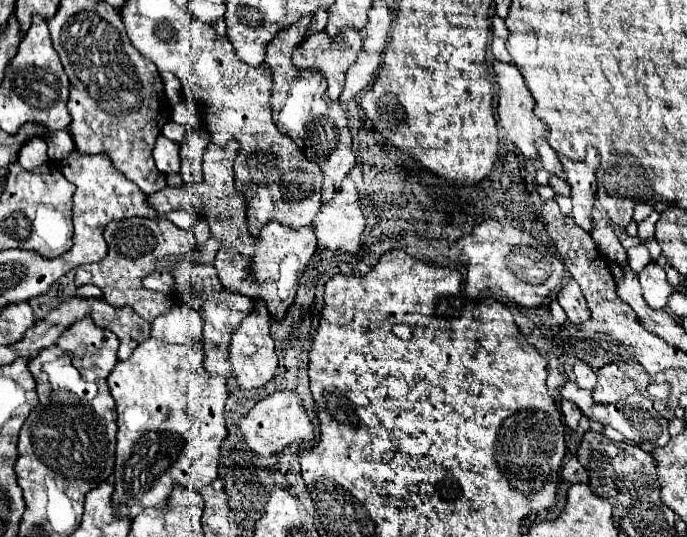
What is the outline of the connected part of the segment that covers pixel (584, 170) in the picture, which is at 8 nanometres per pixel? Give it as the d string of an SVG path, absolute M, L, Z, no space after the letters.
M595 151L587 153L585 163L571 163L561 157L563 169L569 175L571 201L573 201L573 219L581 229L593 231L593 209L595 209L595 169L599 167L599 155Z

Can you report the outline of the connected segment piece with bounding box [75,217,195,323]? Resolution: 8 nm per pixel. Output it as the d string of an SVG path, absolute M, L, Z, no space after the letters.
M129 217L123 221L113 221L105 227L103 233L109 253L99 263L89 263L77 267L75 285L97 285L103 289L103 299L115 307L131 307L145 321L153 321L157 315L171 309L171 299L159 291L147 291L141 285L141 279L155 269L155 261L163 257L187 255L195 249L195 237L191 231L185 231L171 223L169 219L147 219L147 217Z

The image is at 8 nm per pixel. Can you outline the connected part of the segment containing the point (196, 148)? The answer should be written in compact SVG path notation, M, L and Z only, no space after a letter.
M189 131L187 139L181 145L181 169L179 173L184 183L195 185L203 181L201 175L201 157L207 149L207 141L199 139L197 131Z

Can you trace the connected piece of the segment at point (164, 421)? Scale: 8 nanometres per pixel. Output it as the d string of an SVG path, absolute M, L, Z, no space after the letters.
M149 337L147 341L137 345L137 349L127 361L121 361L113 367L107 381L115 399L119 425L117 461L113 471L113 501L117 505L117 515L135 517L149 505L163 507L175 481L195 491L201 491L205 485L211 485L217 479L221 441L227 437L223 409L229 391L227 381L223 377L205 373L203 341L195 341L191 345L167 345Z

